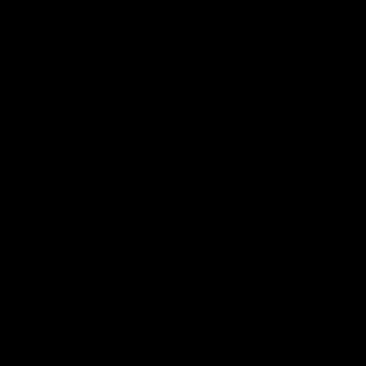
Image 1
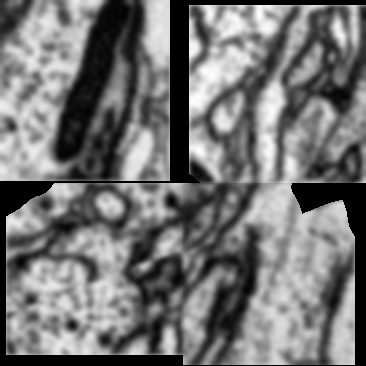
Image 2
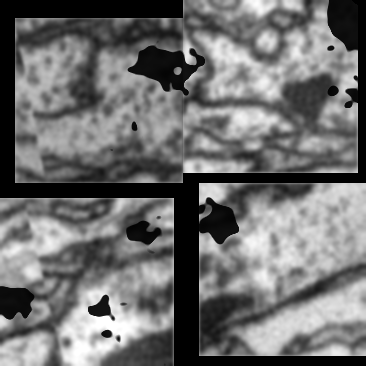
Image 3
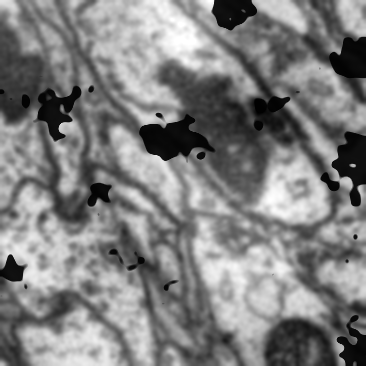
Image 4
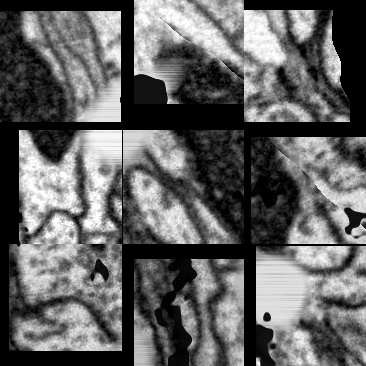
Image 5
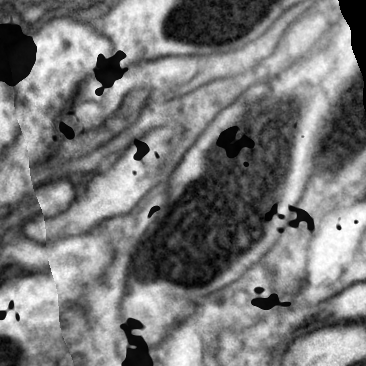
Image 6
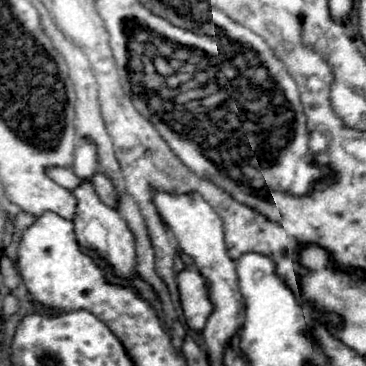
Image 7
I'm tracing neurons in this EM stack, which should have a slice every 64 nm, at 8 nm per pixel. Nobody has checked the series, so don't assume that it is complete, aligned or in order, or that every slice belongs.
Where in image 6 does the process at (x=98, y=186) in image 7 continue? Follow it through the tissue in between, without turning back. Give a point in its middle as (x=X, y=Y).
(x=137, y=98)

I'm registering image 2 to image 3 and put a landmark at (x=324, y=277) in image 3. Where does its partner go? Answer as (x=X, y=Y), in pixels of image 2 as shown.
(x=325, y=314)

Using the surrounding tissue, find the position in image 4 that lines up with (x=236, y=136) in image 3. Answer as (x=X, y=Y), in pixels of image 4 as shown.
(x=79, y=131)

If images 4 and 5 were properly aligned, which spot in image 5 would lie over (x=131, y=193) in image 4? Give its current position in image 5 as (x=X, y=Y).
(x=144, y=233)

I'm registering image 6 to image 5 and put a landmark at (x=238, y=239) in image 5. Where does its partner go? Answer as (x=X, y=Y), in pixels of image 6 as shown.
(x=138, y=246)

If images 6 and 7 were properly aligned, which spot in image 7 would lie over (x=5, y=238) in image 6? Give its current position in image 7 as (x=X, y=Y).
(x=204, y=346)

